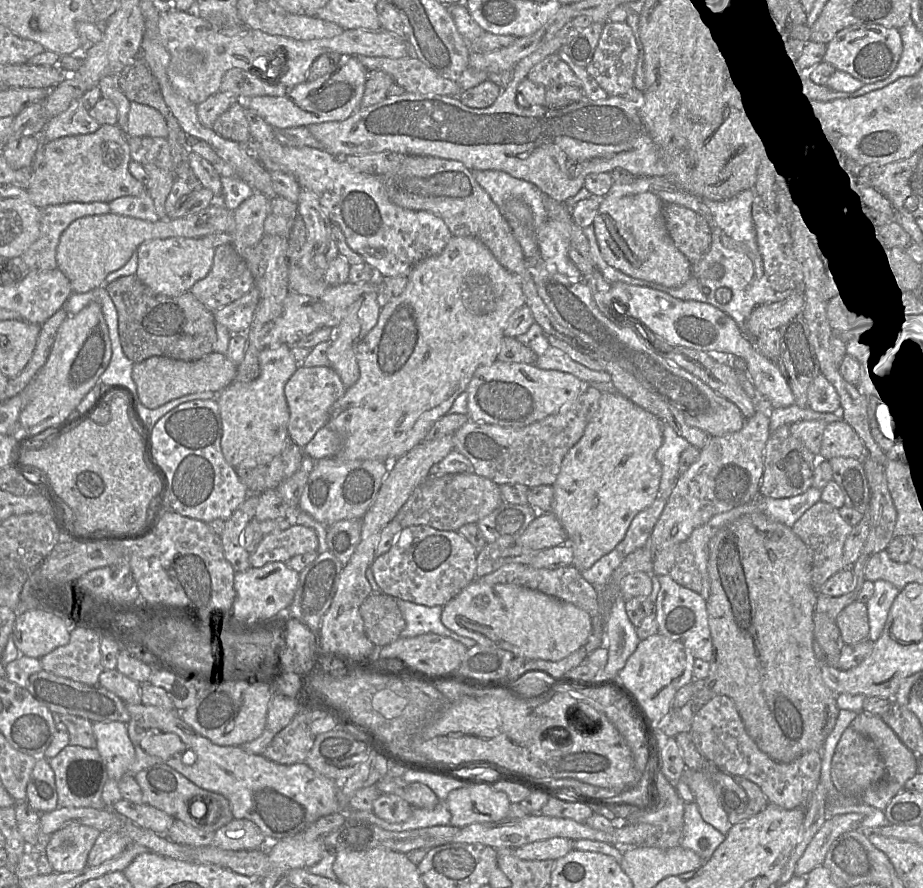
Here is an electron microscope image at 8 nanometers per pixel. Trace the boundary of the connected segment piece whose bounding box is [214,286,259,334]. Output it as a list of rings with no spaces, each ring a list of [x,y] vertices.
[[[253,286],[241,298],[214,313],[215,322],[225,326],[231,334],[246,334],[256,311],[259,291]]]

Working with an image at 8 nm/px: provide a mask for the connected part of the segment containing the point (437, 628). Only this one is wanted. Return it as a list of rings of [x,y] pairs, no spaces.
[[[396,598],[398,607],[405,619],[406,626],[400,638],[412,638],[426,633],[434,633],[449,637],[467,649],[478,645],[474,640],[460,636],[446,628],[441,622],[443,606],[424,606]]]

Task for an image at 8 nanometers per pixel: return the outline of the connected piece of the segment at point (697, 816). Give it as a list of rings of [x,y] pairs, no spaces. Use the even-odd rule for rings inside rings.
[[[695,801],[684,804],[684,824],[680,840],[683,848],[693,850],[706,862],[724,839],[724,834],[704,821]],[[700,839],[707,840],[706,849],[699,846]]]

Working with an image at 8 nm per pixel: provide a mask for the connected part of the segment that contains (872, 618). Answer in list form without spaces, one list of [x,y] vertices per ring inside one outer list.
[[[877,580],[874,582],[874,593],[866,603],[869,621],[869,639],[875,642],[881,635],[890,608],[900,590],[890,582]]]

